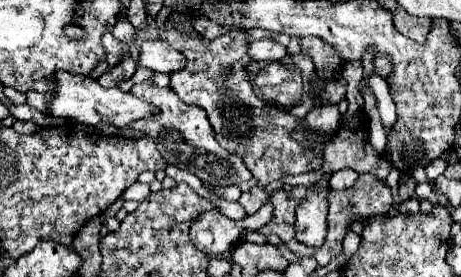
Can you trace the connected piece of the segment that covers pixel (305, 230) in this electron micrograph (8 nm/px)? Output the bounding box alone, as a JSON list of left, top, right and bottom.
[296,176,328,246]

